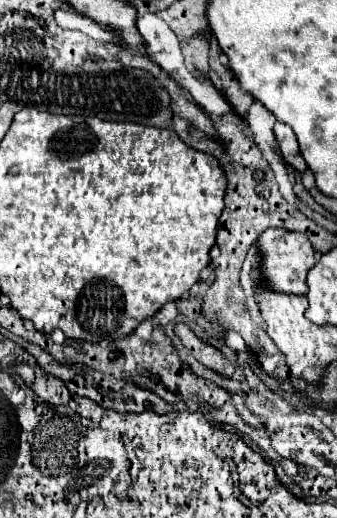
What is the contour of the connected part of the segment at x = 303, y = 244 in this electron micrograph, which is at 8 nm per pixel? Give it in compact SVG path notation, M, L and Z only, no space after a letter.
M270 227L264 233L260 233L260 237L256 239L256 249L260 255L260 275L266 289L274 293L284 293L284 295L306 295L308 291L306 275L316 263L314 249L306 239L306 235Z

